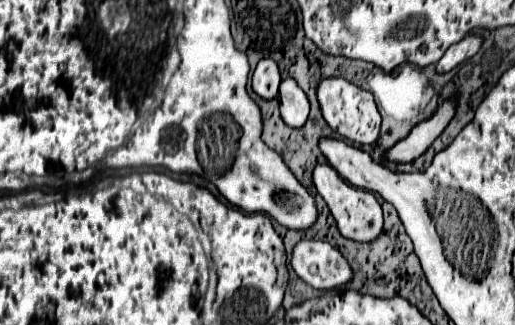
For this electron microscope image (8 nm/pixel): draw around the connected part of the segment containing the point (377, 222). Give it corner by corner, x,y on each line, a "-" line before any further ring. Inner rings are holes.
318,165
314,169
314,185
326,201
342,237
352,239
356,243
370,243
378,239
378,235
382,233
382,207
374,193
350,187
330,165

